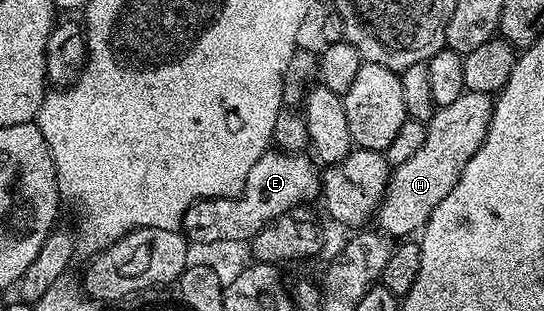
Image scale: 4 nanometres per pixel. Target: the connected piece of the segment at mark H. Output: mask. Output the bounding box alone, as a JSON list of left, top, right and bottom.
[377,92,492,240]

